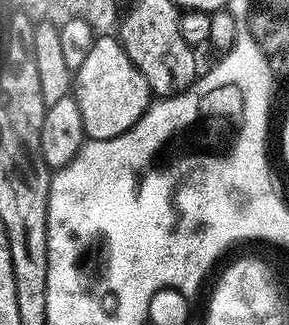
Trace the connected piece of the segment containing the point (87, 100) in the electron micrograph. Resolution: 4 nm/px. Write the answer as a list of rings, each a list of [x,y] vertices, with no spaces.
[[[96,35],[85,62],[73,76],[73,95],[81,110],[83,131],[87,140],[108,140],[125,134],[153,103],[149,82],[125,54],[123,45],[114,35]]]

